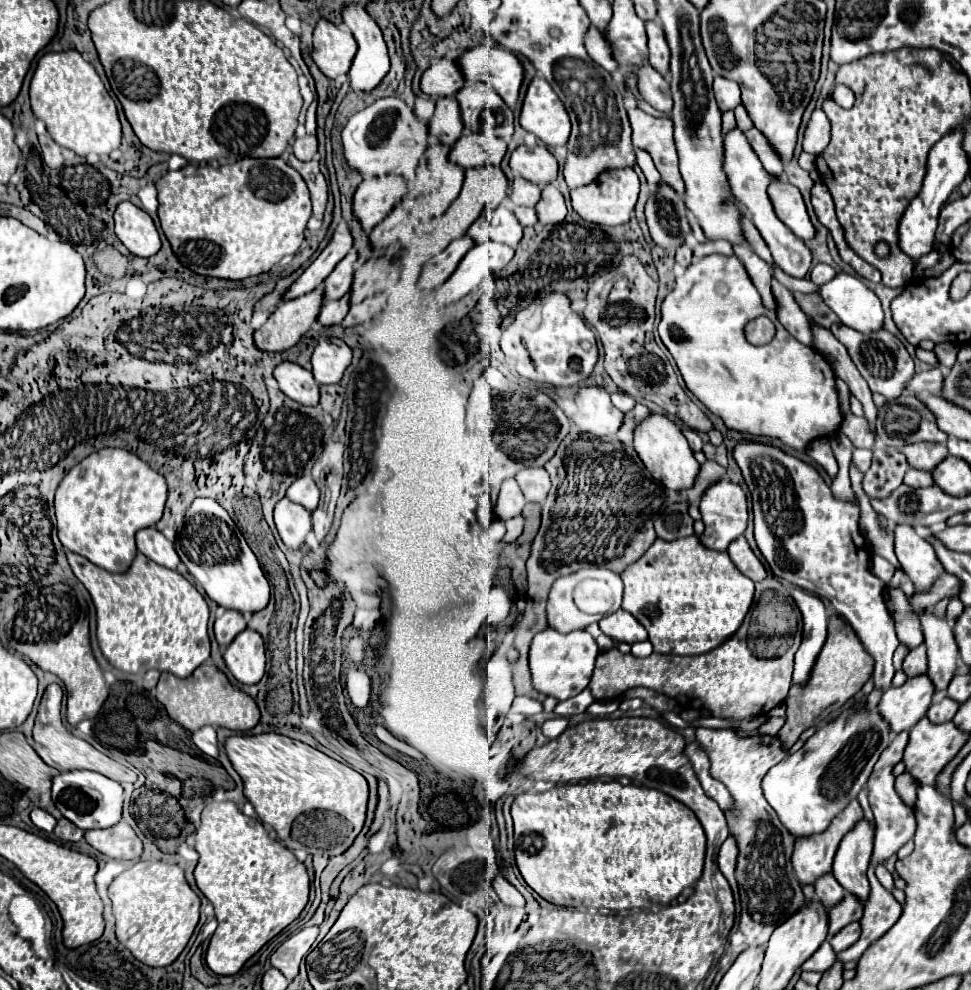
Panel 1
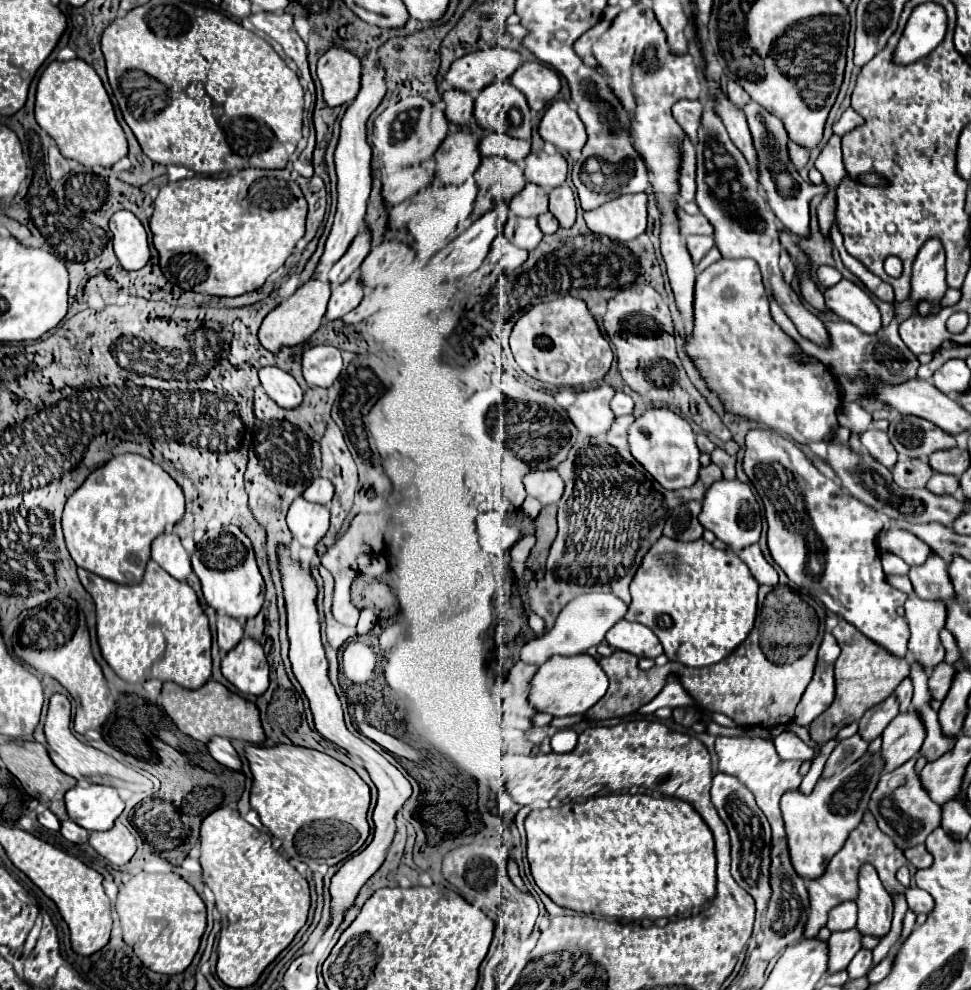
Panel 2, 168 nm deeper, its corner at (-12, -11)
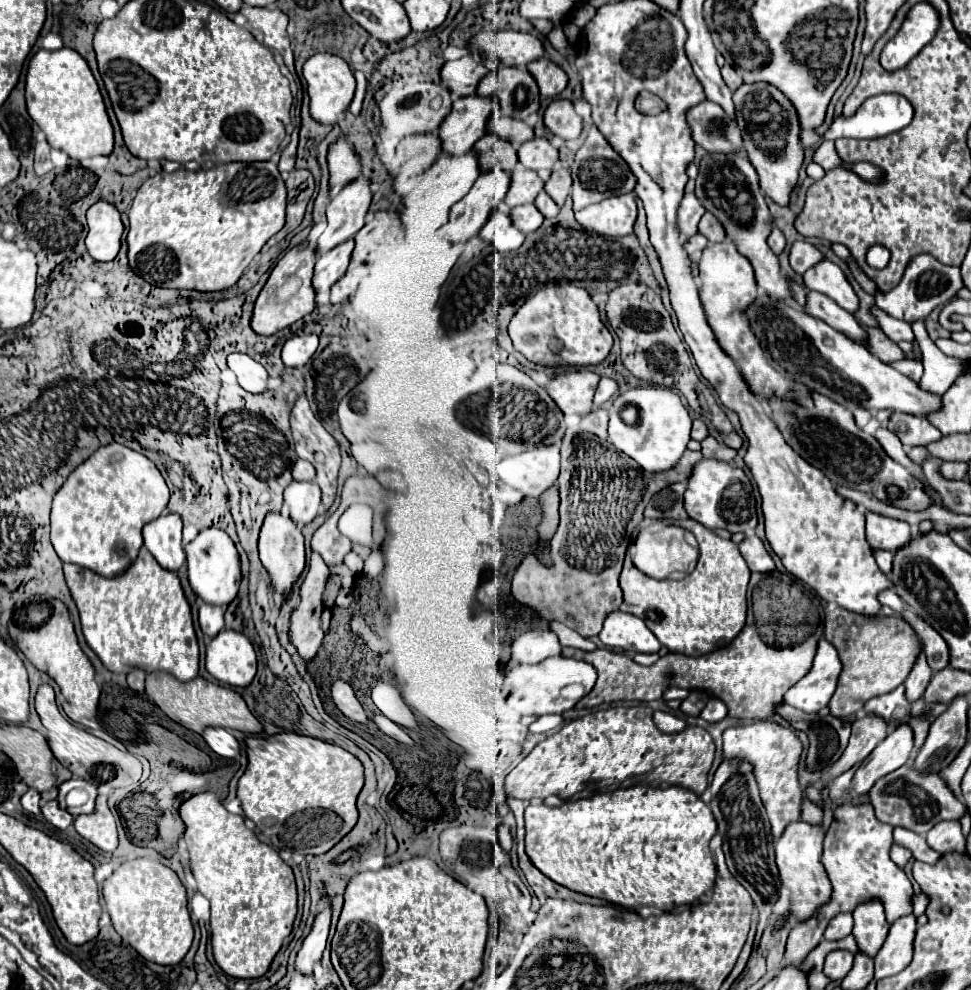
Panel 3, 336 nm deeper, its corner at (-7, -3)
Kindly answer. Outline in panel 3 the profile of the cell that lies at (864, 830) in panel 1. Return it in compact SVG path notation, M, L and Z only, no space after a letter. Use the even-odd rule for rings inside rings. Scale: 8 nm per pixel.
M869 899L857 905L853 911L853 919L853 935L859 945L859 951L865 951L867 955L875 957L889 931L883 903L879 899Z

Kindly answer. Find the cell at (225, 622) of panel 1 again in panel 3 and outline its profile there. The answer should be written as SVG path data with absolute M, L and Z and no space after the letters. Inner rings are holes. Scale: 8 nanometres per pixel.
M201 603L199 623L201 623L201 629L203 629L205 635L215 637L225 627L225 611L221 607L217 607L217 605Z

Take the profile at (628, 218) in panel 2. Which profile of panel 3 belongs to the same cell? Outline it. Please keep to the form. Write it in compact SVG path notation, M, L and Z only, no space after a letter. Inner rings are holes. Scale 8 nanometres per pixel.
M635 193L609 197L575 213L575 219L587 229L607 237L625 237L633 233L637 219Z

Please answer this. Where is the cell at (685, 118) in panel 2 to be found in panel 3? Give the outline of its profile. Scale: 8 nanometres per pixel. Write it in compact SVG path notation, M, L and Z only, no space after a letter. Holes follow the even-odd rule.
M701 101L701 103L697 103L695 107L691 107L691 109L687 111L687 123L689 123L689 127L691 127L691 137L693 137L693 141L695 141L697 145L701 145L705 151L709 151L709 153L725 153L725 155L727 155L727 153L733 153L733 151L741 151L741 153L745 155L737 123L735 123L733 119L727 119L725 111L723 111L717 103L711 103L711 101Z

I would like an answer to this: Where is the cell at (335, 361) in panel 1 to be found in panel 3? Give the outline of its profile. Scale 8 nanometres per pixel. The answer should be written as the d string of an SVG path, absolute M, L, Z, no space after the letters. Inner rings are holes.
M295 335L285 341L281 359L285 367L305 367L313 361L313 355L319 349L319 337L317 335Z

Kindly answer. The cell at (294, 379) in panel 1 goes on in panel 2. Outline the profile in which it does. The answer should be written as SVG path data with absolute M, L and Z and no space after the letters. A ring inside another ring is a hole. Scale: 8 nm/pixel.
M260 367L258 379L260 379L260 387L264 389L264 393L276 405L280 405L284 409L292 409L292 407L300 405L300 401L304 397L304 389L286 371L282 371L278 367Z

